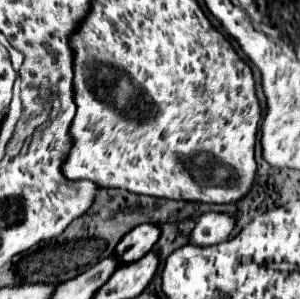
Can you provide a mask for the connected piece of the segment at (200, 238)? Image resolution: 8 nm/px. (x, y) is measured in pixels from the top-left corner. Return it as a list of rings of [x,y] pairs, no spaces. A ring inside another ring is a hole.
[[[207,212],[197,220],[197,226],[191,234],[191,244],[197,244],[197,246],[219,244],[231,234],[235,224],[237,224],[237,218],[229,212]]]

